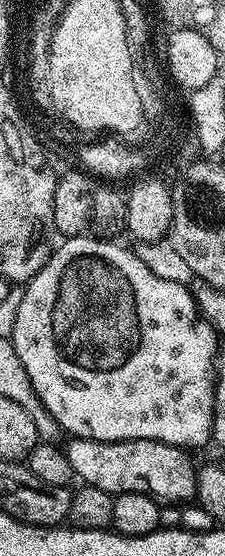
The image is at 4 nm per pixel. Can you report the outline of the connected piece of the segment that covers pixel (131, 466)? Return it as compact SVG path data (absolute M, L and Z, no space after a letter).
M74 438L72 442L73 444L67 447L67 454L74 476L78 480L81 478L82 484L103 489L111 496L143 493L162 505L185 505L196 496L198 468L180 447L146 439L100 443Z

